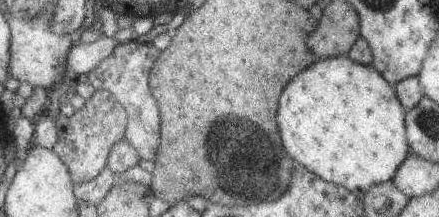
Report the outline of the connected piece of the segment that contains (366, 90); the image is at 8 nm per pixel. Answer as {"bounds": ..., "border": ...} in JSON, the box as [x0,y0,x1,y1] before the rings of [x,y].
{"bounds":[278,54,409,201],"border":[[[347,54],[339,55],[333,58],[326,58],[325,60],[317,60],[308,67],[305,67],[284,87],[280,101],[278,101],[278,129],[280,129],[280,139],[284,151],[288,153],[288,157],[292,157],[296,161],[296,165],[304,165],[308,171],[311,171],[316,177],[320,177],[324,181],[339,185],[351,191],[358,201],[362,201],[366,190],[382,182],[390,182],[396,173],[397,167],[404,161],[404,158],[409,154],[409,147],[406,141],[405,128],[403,123],[405,109],[398,101],[394,88],[389,84],[372,66],[356,63],[352,61]]]}

